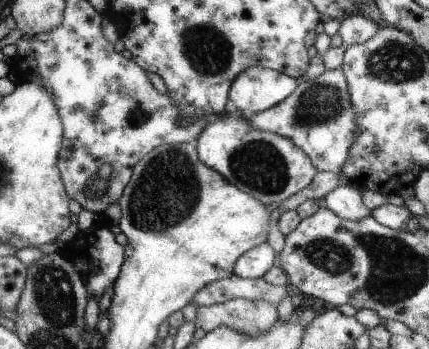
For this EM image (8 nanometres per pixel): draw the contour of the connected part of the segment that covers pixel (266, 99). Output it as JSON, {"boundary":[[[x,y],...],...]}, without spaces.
{"boundary":[[[262,66],[247,67],[234,80],[228,92],[228,100],[230,107],[239,109],[247,116],[254,115],[285,100],[297,88],[297,85],[297,79],[276,70],[263,68]]]}

